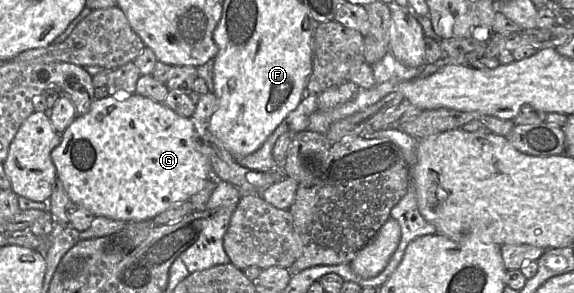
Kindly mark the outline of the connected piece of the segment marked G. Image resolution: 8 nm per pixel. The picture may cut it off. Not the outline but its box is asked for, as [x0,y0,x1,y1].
[51,94,212,222]

